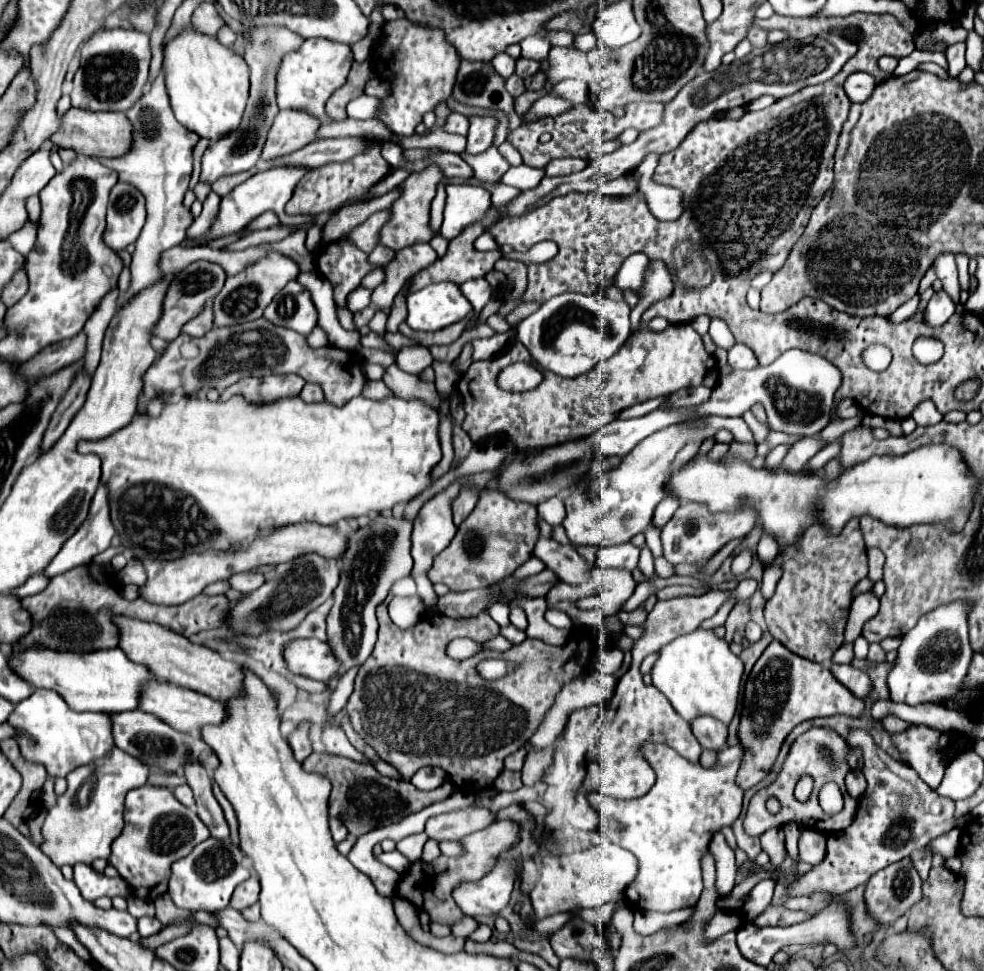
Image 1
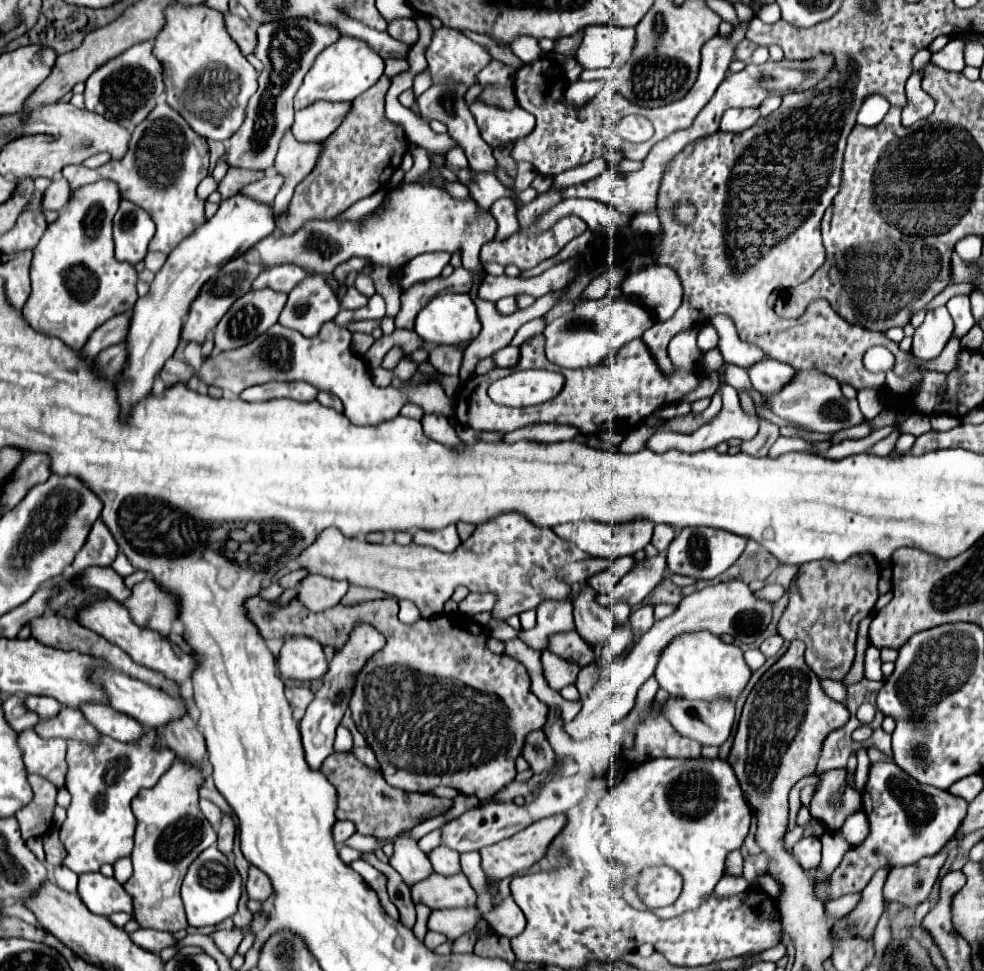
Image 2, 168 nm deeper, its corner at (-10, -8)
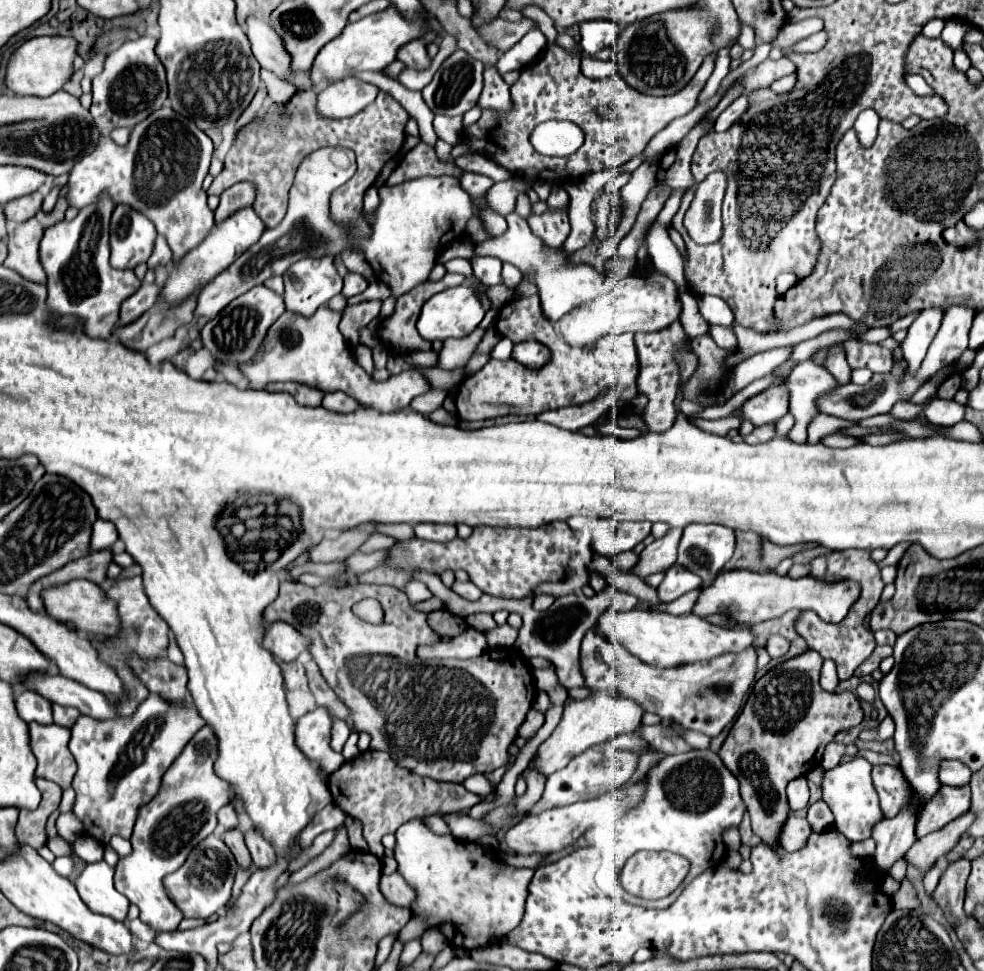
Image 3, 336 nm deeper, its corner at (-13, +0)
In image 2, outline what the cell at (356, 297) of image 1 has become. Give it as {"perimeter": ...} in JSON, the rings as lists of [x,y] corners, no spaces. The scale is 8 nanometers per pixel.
{"perimeter":[[[347,288],[343,300],[341,300],[341,306],[343,308],[349,308],[349,310],[357,310],[357,308],[363,308],[367,304],[367,296],[363,296],[357,288]]]}

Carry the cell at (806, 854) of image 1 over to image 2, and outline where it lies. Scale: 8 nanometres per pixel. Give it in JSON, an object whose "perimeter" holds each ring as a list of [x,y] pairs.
{"perimeter":[[[803,836],[795,848],[793,854],[799,858],[799,864],[803,866],[803,870],[811,870],[817,868],[821,862],[821,842],[815,836]]]}

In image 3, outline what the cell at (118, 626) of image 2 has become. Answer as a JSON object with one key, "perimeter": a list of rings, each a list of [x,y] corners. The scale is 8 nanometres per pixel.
{"perimeter":[[[70,580],[66,584],[56,584],[40,592],[44,600],[44,610],[54,620],[72,626],[78,634],[90,634],[98,638],[114,636],[120,630],[120,620],[116,614],[116,604],[106,598],[102,586],[88,580]]]}

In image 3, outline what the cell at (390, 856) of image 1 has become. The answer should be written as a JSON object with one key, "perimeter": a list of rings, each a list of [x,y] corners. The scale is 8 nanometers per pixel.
{"perimeter":[[[422,820],[398,828],[394,854],[398,874],[416,890],[412,916],[422,920],[428,930],[438,928],[450,946],[464,950],[490,946],[520,924],[534,868],[500,864],[500,854],[494,848],[460,842],[452,834],[434,834]]]}

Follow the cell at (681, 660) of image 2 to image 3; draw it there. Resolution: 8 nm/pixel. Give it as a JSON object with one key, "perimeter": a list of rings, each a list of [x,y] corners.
{"perimeter":[[[606,610],[598,624],[594,626],[598,634],[608,638],[612,644],[618,644],[626,648],[632,656],[640,658],[642,662],[648,662],[650,666],[680,666],[688,662],[700,662],[708,658],[716,658],[718,654],[726,652],[740,652],[748,648],[754,642],[754,634],[750,626],[744,628],[722,628],[706,622],[704,618],[696,614],[684,614],[674,616],[668,612],[658,610]]]}

